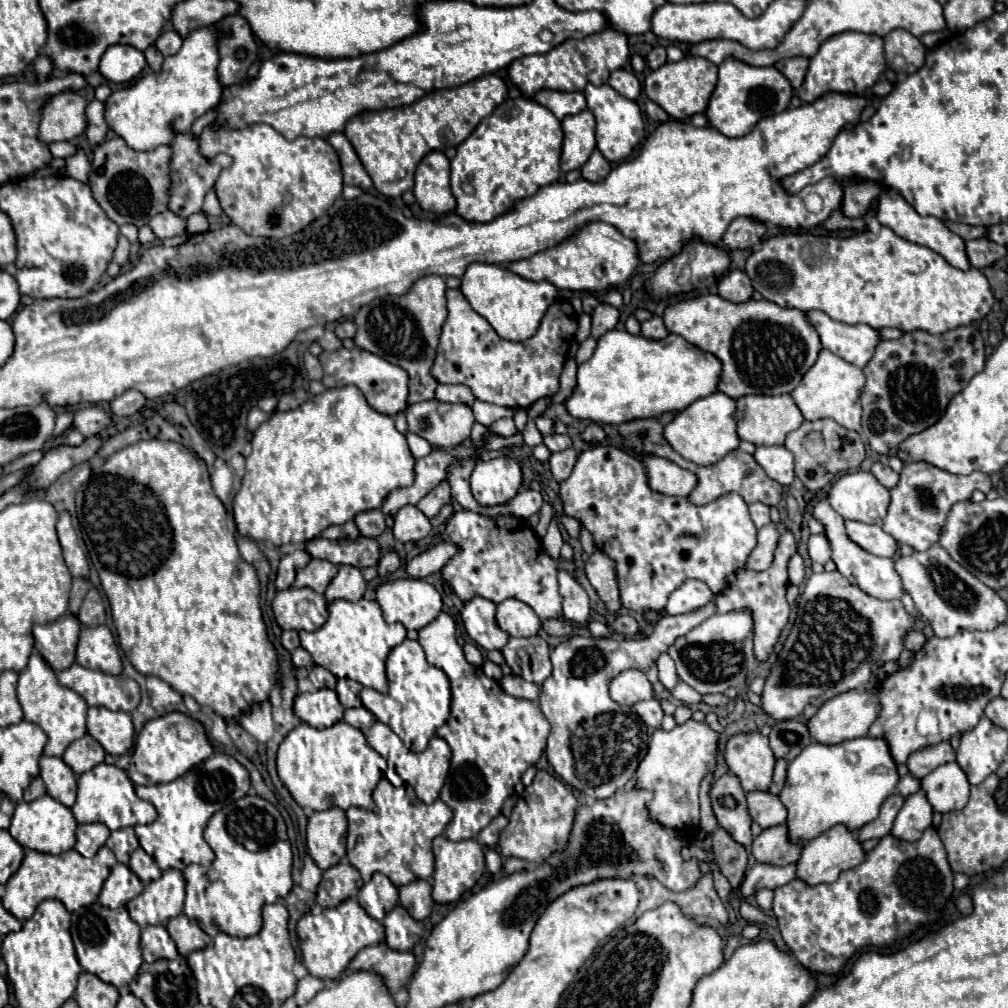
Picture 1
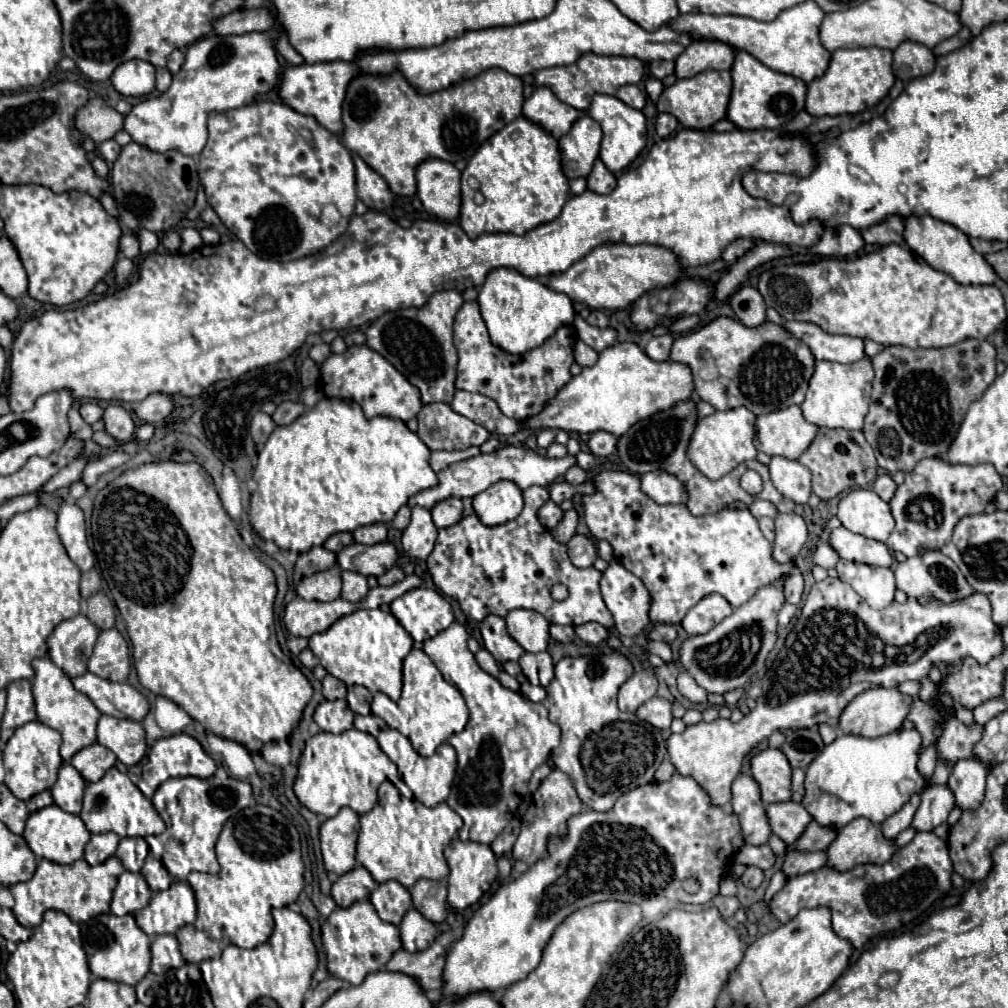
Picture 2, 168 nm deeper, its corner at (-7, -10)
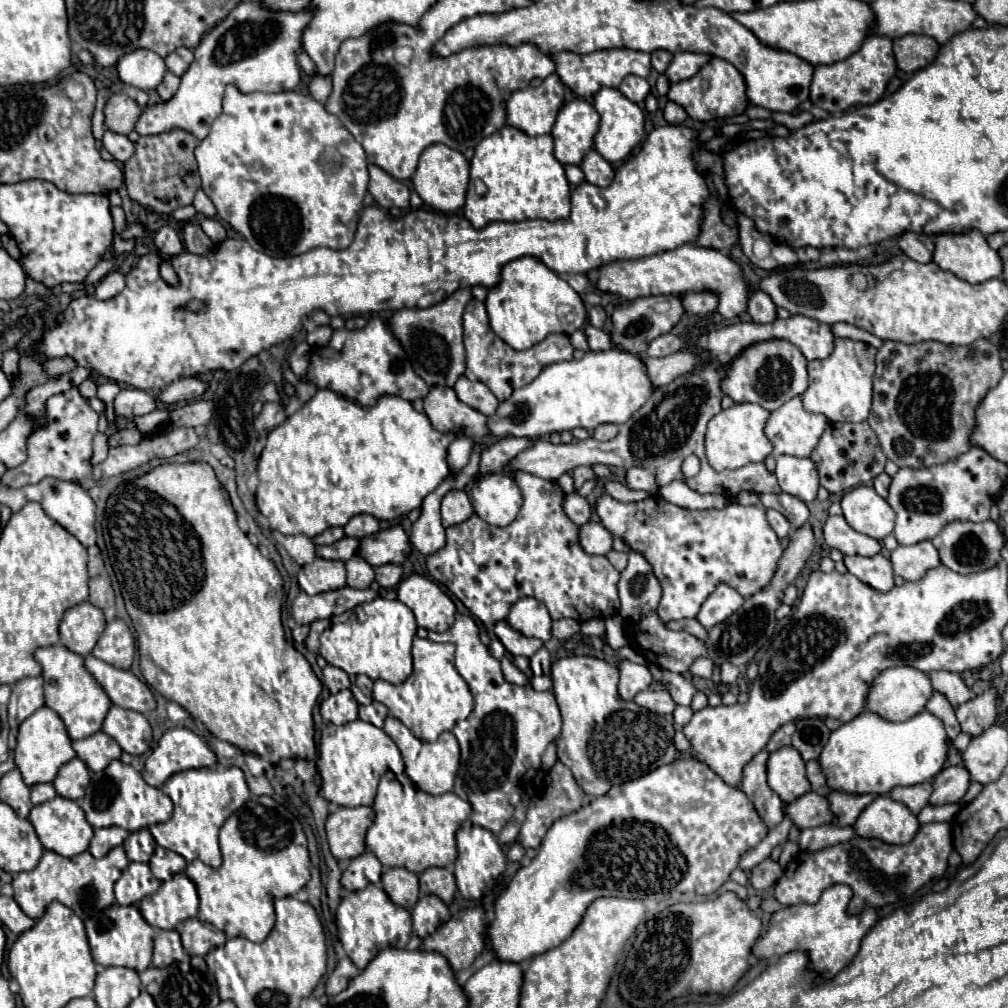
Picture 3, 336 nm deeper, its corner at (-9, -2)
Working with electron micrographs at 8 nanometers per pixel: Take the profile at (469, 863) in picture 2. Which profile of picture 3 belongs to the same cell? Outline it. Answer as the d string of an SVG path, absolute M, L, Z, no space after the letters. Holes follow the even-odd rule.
M463 825L457 835L457 851L459 857L455 861L455 881L457 889L465 899L481 899L485 893L493 889L497 877L505 871L505 853L491 831L485 831L477 825Z

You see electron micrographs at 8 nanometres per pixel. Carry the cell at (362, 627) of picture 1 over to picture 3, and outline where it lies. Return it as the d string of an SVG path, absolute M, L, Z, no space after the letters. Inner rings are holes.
M377 597L371 603L357 605L341 615L333 615L329 627L321 635L321 655L333 667L343 669L351 679L367 675L373 681L383 679L393 685L403 683L411 671L411 641L417 633L417 623L409 607L401 601Z

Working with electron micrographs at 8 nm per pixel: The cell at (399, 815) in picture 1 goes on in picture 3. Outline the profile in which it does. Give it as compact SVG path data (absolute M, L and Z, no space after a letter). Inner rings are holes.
M383 777L379 785L379 795L385 799L397 797L397 803L375 799L375 817L365 835L365 847L371 851L383 867L405 867L411 873L423 873L427 867L451 867L457 859L455 831L469 817L471 807L455 793L427 795L413 788L413 793L405 791L395 777Z

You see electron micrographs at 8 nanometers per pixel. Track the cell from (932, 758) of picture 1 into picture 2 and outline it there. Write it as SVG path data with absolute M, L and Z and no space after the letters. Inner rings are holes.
M957 717L949 719L943 727L943 733L937 743L939 759L955 765L959 759L971 757L973 747L975 747L975 743L979 743L981 735L983 735L983 725L979 725L979 723L965 725Z

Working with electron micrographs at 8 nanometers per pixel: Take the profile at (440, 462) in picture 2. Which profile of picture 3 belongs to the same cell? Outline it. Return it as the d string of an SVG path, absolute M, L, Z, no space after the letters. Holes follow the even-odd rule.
M459 437L459 439L455 439L455 441L447 447L447 463L449 463L449 467L451 467L455 473L461 471L461 469L469 463L469 455L471 455L473 443L475 443L475 441L471 441L471 439Z

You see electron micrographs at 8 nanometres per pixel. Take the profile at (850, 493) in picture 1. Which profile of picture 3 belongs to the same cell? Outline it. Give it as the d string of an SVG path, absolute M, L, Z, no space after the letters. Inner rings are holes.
M861 485L851 489L843 495L841 507L847 523L863 535L881 541L893 531L895 511L873 487Z

